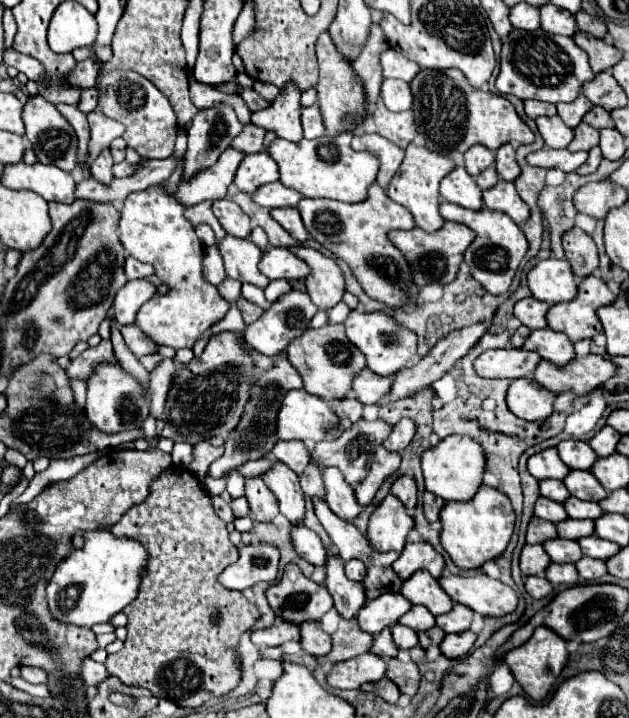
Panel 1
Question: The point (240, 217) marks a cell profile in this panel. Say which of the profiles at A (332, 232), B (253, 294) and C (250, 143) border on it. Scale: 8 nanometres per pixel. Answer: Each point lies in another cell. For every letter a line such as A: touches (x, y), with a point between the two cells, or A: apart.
A: apart
B: apart
C: apart

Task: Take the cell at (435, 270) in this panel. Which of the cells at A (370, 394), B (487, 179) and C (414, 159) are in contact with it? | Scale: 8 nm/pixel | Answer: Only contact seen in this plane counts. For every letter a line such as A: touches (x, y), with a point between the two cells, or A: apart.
A: apart
B: apart
C: touches (427, 231)

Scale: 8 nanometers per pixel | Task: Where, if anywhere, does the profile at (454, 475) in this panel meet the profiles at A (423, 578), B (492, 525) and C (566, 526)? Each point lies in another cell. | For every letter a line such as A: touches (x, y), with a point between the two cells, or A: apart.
A: apart
B: touches (469, 499)
C: apart

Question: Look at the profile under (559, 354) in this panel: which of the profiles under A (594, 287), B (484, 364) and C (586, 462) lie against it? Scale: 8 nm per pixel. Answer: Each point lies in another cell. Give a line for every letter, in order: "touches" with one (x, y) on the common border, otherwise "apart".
A: touches (561, 332)
B: touches (532, 351)
C: apart

